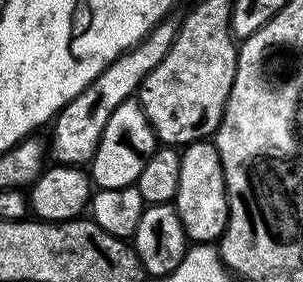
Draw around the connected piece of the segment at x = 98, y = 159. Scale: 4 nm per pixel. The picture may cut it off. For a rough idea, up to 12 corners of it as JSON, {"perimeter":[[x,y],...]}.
{"perimeter":[[142,105],[109,115],[89,162],[100,190],[130,189],[157,138]]}

